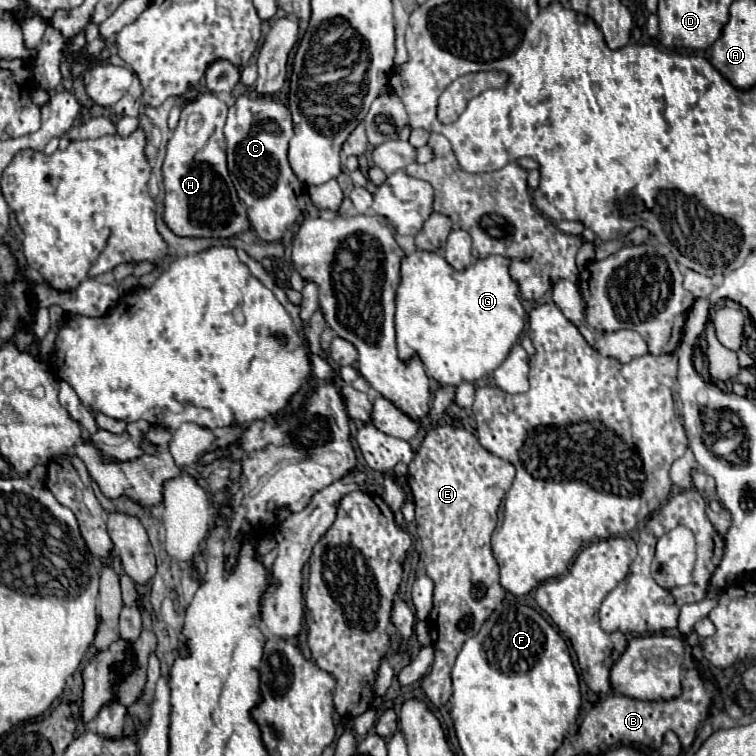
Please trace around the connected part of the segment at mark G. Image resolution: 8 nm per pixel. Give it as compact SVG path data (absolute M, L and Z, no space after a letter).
M405 252L395 298L399 358L403 362L421 358L427 376L451 388L491 374L525 326L525 310L517 296L517 284L509 280L507 264L503 256L489 256L457 272L435 252Z

